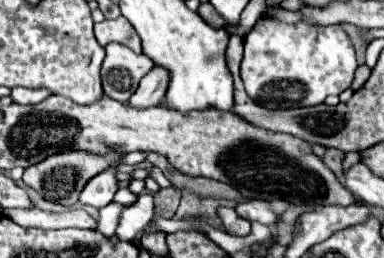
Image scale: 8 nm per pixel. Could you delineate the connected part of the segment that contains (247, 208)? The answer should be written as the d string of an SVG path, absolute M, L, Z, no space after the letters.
M246 200L246 202L238 202L234 208L240 216L244 216L246 220L256 220L260 224L268 224L274 226L278 216L270 210L270 204L264 200Z

